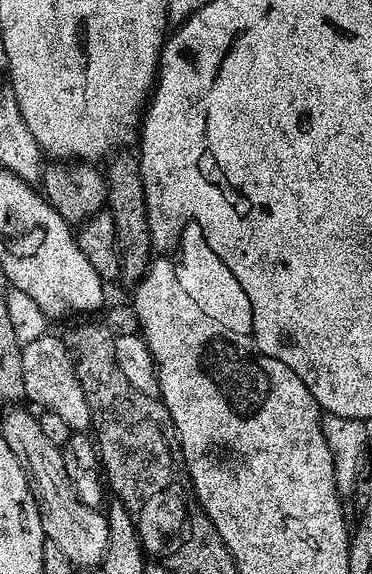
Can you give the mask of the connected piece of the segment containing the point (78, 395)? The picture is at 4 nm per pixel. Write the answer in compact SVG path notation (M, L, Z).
M47 333L40 339L34 339L32 343L22 346L21 367L25 400L29 404L38 405L37 408L43 412L59 415L71 432L85 432L91 428L91 409L84 398L83 388L76 379L74 362L59 336L54 337L52 333Z

